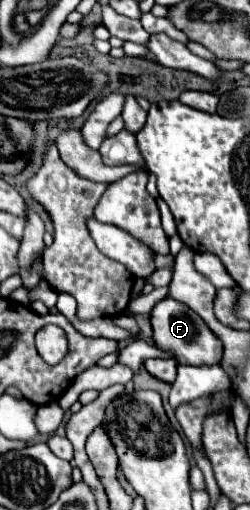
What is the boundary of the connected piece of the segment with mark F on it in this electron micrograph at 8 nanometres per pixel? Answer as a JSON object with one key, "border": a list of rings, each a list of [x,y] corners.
{"border":[[[163,299],[151,309],[151,327],[153,327],[153,339],[159,349],[169,349],[175,353],[177,363],[183,365],[213,365],[219,363],[223,357],[223,343],[217,341],[217,337],[209,331],[205,321],[197,317],[189,307],[181,305],[173,299]]]}

